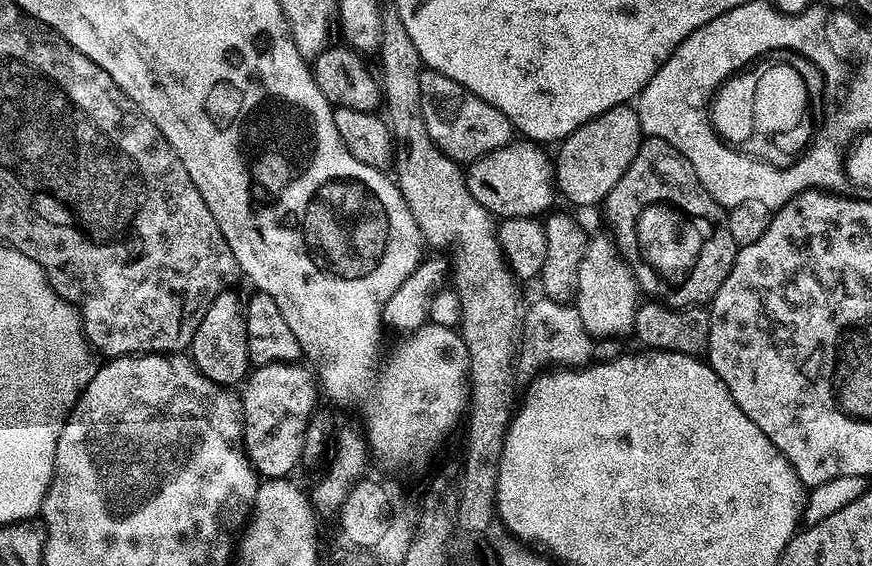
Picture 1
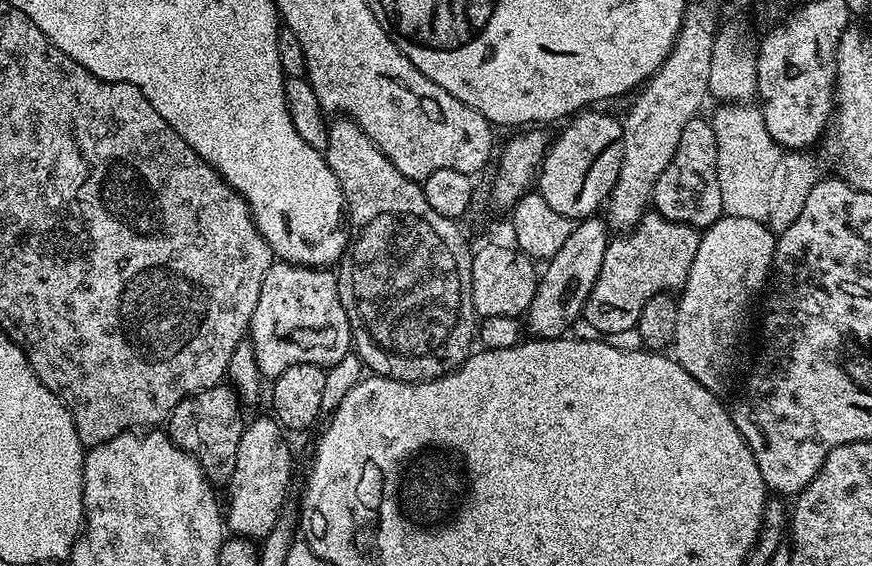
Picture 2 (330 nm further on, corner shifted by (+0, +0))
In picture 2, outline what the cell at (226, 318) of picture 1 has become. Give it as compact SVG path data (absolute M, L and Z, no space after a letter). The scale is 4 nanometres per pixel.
M221 382L178 402L166 421L166 431L170 439L200 463L206 478L214 486L232 483L238 458L238 442L242 442L246 427L246 419L240 413L240 404L242 405L242 400L235 387Z

